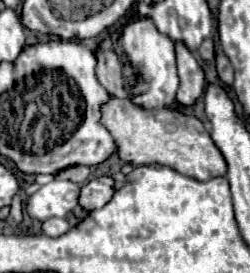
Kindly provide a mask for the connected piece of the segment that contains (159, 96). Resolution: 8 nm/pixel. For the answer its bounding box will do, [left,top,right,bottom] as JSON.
[117,17,179,107]

